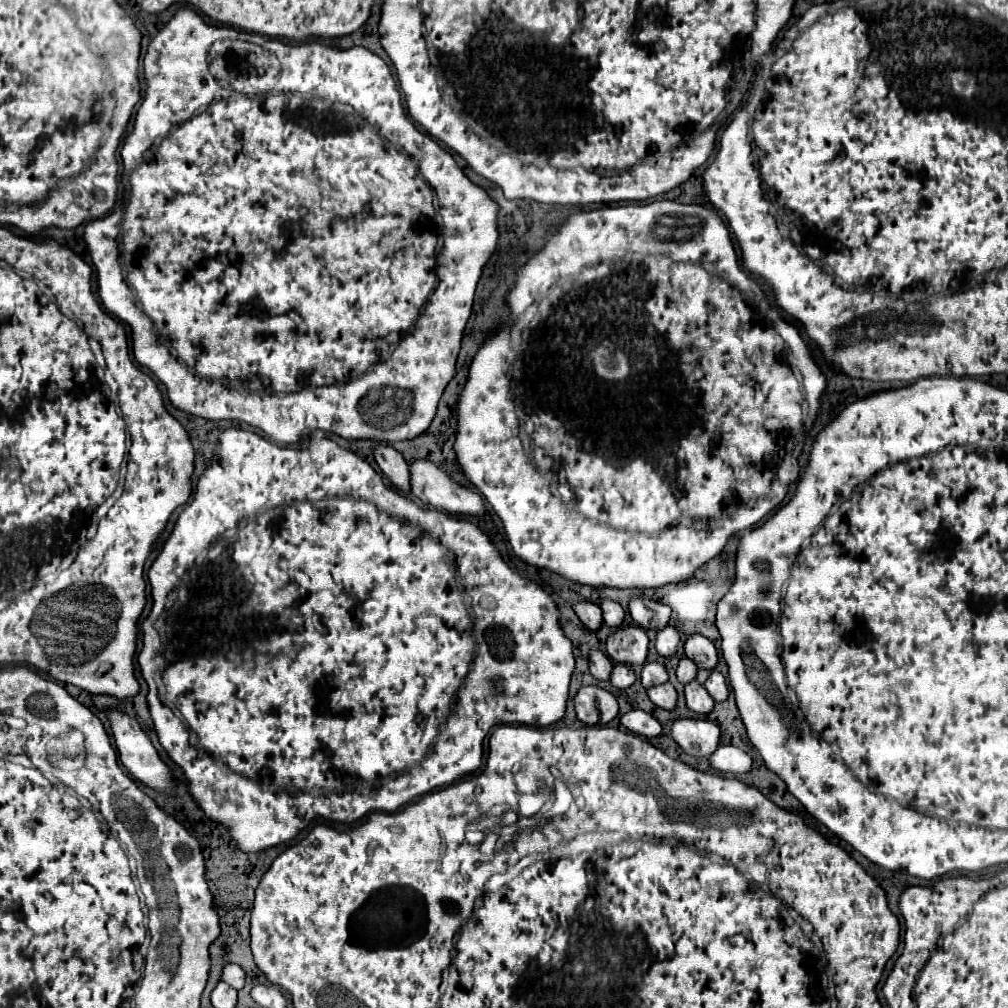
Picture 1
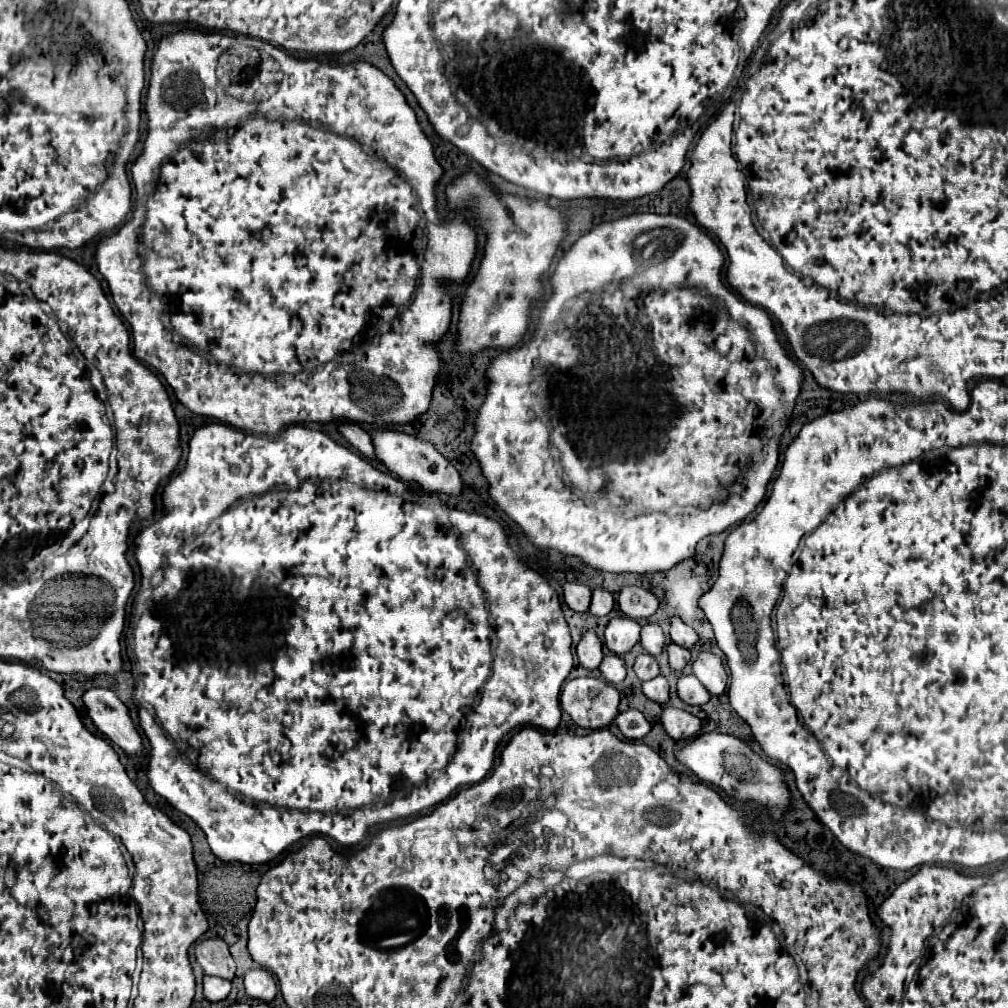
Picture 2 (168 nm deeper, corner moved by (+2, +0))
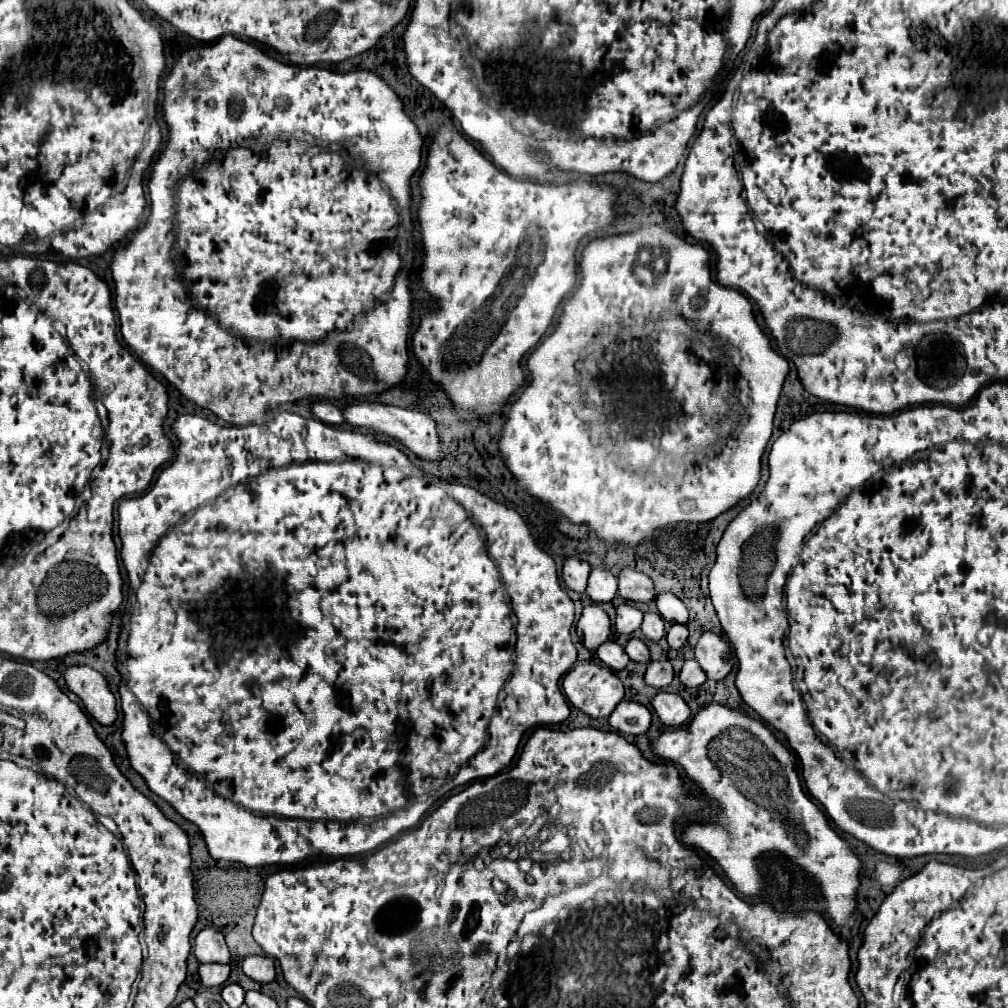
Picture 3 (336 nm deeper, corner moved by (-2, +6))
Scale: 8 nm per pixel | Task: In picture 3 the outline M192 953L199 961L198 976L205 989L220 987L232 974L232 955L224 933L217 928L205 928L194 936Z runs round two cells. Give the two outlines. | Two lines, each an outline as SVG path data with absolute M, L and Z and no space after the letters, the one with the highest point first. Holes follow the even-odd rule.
M205 928L194 936L192 953L199 964L219 963L230 965L232 955L228 949L224 933L217 928Z
M207 963L199 964L198 976L200 977L200 983L205 989L211 989L211 987L220 987L232 974L232 967L230 965L220 965L219 963Z

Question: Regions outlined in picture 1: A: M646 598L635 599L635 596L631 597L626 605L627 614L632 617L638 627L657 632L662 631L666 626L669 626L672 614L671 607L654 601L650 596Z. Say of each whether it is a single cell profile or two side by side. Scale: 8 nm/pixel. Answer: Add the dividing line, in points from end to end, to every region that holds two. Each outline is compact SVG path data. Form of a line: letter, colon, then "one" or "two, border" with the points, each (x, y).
A: one

